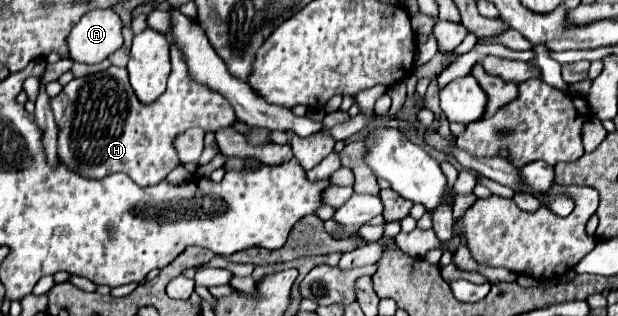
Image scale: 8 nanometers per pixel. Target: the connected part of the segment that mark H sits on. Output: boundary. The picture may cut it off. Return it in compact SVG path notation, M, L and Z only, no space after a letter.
M171 44L171 64L173 64L173 70L169 76L167 90L161 94L161 98L157 98L157 102L149 106L145 106L143 102L137 102L133 88L129 86L128 72L125 68L107 68L105 72L73 78L71 84L67 84L61 90L61 94L51 98L49 102L55 116L55 124L59 128L59 138L57 138L59 162L83 178L105 178L115 172L125 172L139 186L153 186L161 182L173 168L179 166L177 150L173 146L173 138L177 134L189 128L215 132L221 126L231 126L235 120L235 112L229 106L229 102L221 94L189 80L181 52L175 50L173 44Z

